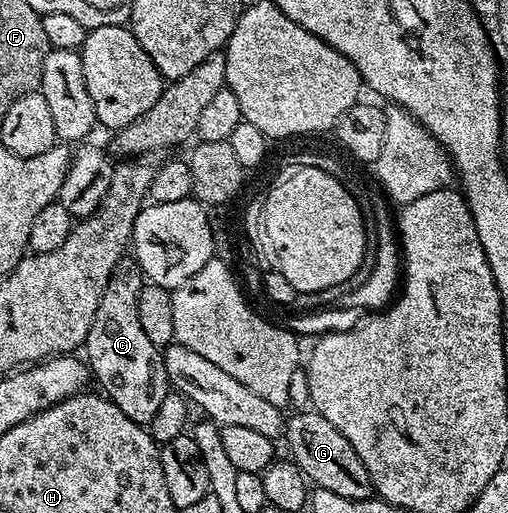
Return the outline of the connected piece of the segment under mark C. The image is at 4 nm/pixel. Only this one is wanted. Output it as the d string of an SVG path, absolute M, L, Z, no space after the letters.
M125 254L116 263L106 290L102 290L102 302L98 302L94 322L90 322L90 334L84 339L83 351L88 352L86 363L95 383L97 380L104 387L101 388L103 395L112 400L126 418L148 426L165 401L170 385L163 351L146 338L138 322L138 294L144 279L140 263L131 255Z

